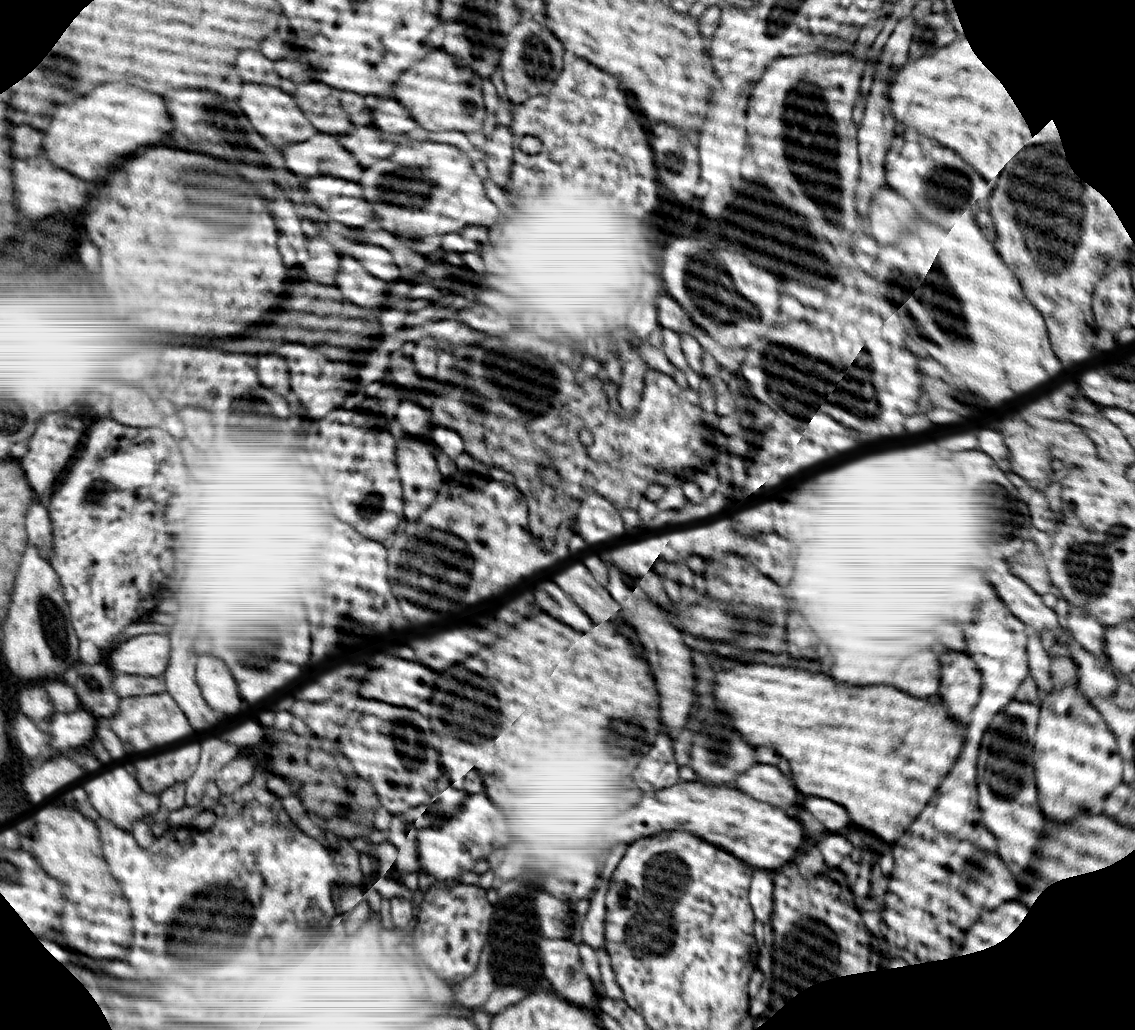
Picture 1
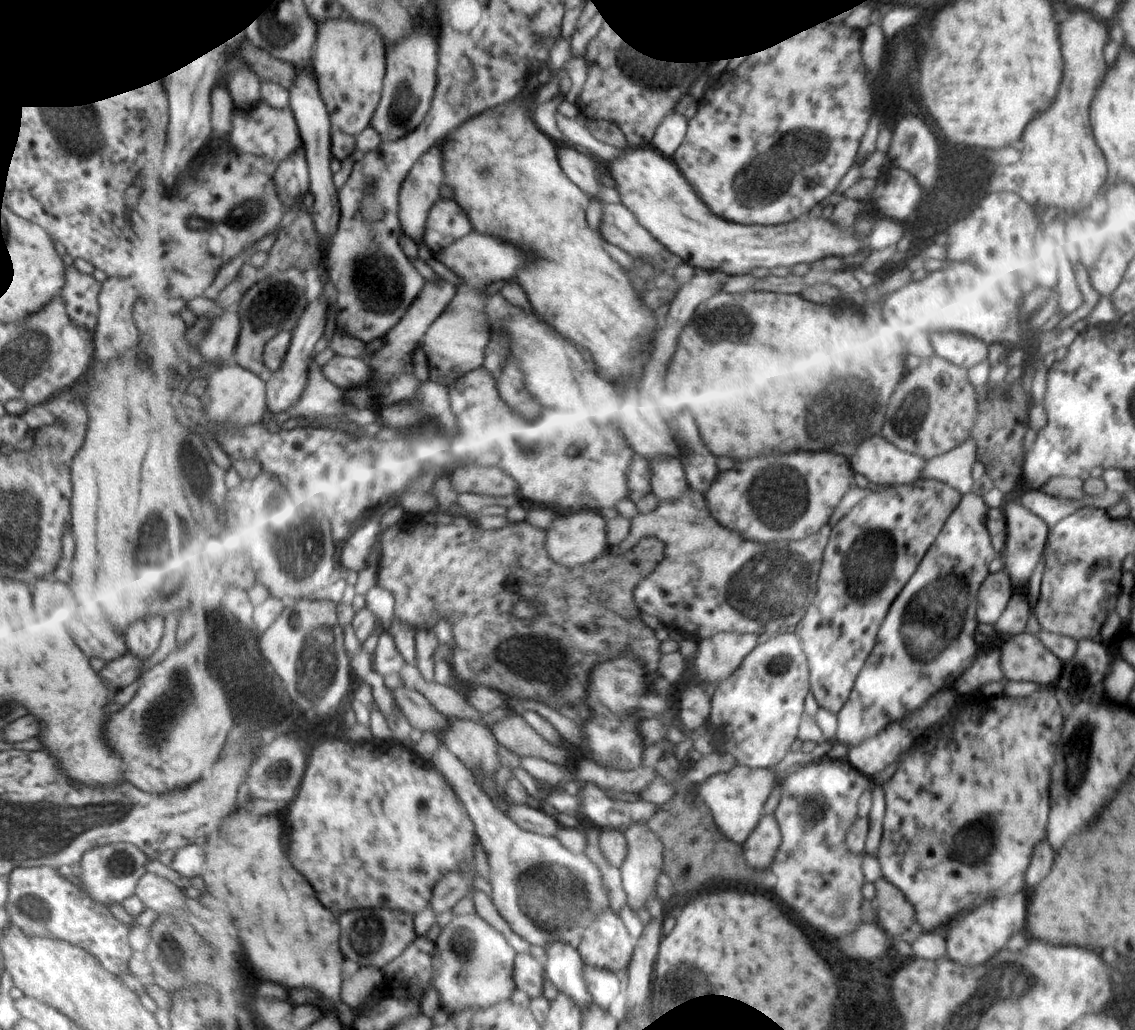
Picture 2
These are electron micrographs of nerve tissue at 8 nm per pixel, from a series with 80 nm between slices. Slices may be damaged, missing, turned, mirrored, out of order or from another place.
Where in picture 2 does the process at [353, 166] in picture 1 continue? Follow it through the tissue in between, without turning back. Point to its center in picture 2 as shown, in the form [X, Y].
[605, 986]

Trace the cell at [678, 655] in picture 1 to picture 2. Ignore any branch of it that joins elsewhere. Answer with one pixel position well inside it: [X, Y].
[670, 481]

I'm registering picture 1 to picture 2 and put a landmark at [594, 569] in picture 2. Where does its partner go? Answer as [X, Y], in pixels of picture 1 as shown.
[561, 498]

